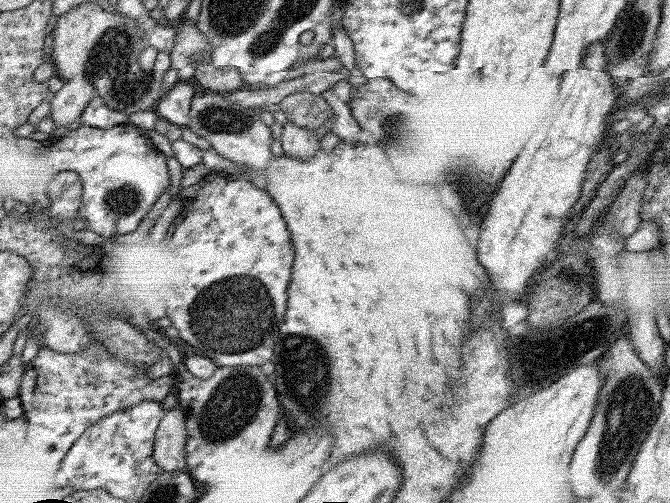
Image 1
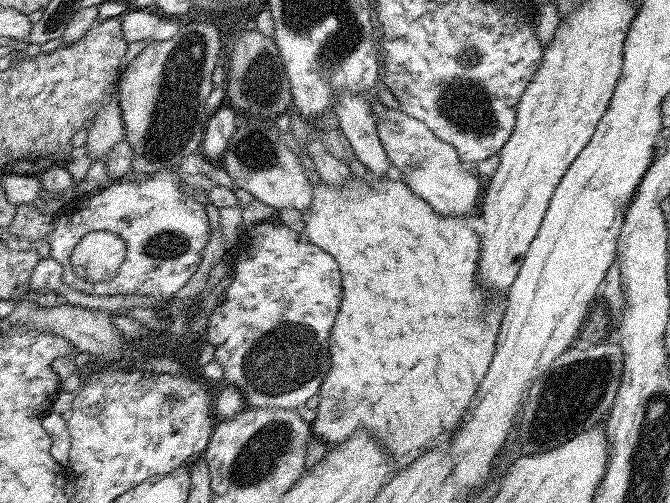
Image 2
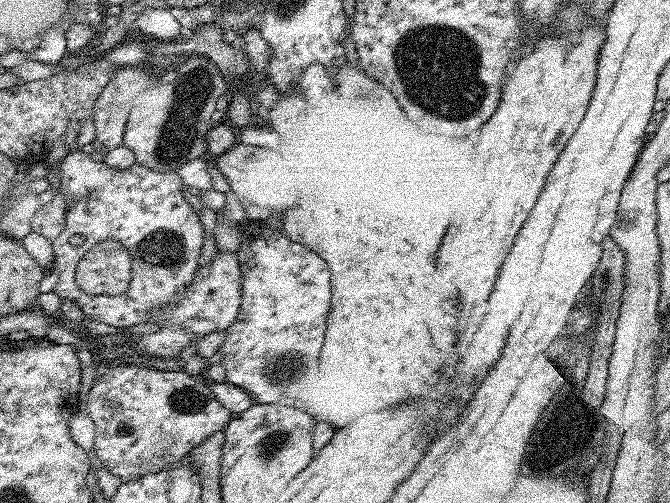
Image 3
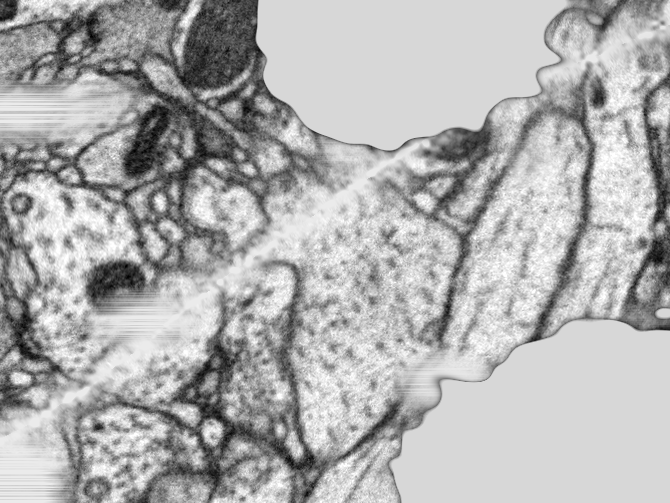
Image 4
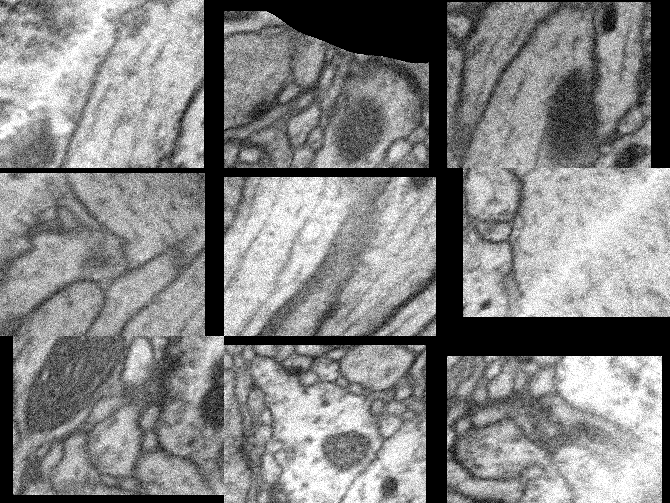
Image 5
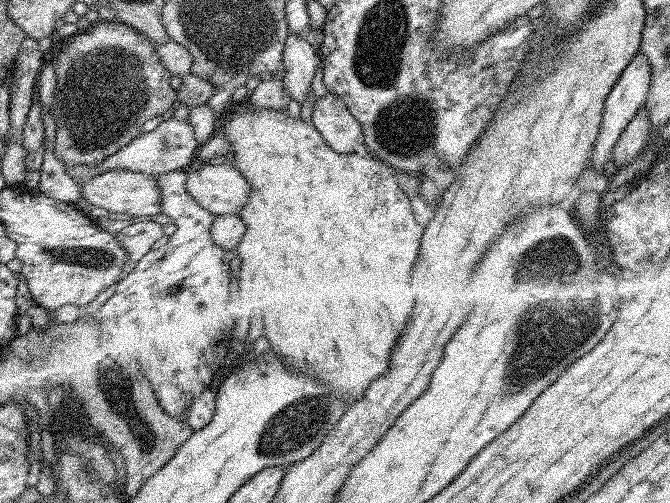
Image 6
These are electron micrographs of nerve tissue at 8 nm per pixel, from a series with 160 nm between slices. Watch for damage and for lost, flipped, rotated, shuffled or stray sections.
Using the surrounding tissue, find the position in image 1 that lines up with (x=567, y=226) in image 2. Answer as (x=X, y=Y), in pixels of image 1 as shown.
(x=534, y=195)

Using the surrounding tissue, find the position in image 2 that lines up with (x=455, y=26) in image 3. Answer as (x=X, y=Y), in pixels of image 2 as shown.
(x=474, y=62)

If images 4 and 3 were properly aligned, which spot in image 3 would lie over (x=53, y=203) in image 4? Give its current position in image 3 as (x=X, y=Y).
(x=97, y=183)

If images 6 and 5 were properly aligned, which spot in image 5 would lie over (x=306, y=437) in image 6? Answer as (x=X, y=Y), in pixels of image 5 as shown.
(x=119, y=267)

